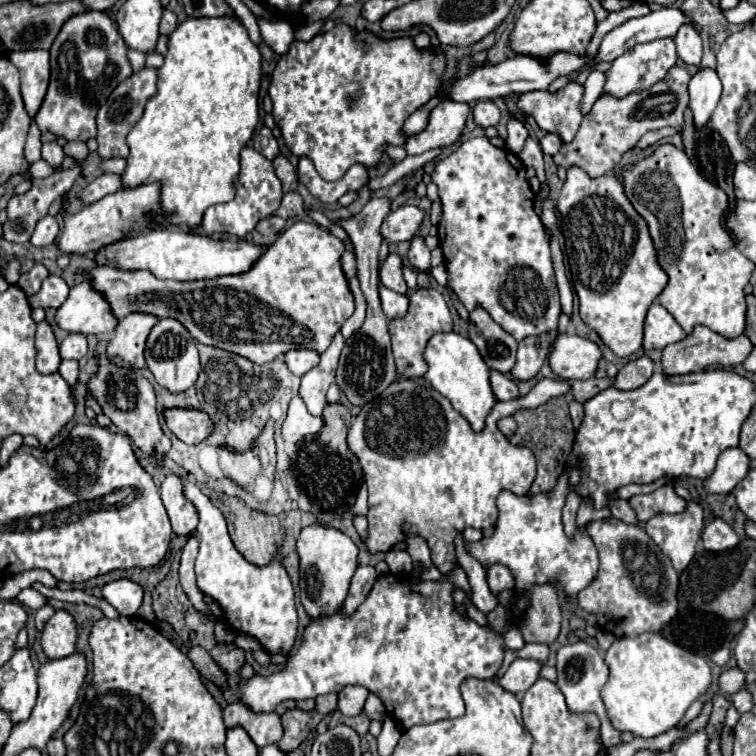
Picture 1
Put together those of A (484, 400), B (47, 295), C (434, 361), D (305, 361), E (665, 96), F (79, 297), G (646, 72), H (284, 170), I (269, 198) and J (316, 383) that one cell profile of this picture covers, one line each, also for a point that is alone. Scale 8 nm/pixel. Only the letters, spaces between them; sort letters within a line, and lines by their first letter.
A C
B
D
E
F
G
H
I
J

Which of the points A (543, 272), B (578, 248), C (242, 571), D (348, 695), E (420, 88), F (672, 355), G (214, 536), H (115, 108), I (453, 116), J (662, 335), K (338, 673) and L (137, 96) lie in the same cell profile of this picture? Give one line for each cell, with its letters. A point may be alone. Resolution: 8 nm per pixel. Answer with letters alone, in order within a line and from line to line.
A
B
C G
D
E
F
H L
I
J
K

